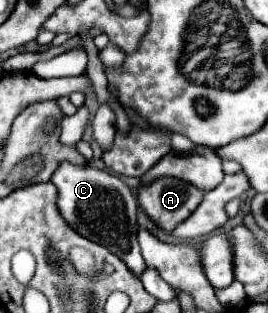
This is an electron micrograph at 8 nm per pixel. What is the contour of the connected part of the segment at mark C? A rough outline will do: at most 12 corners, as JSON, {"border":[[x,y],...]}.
{"border":[[61,163],[51,177],[67,225],[145,269],[137,197],[119,177]]}

